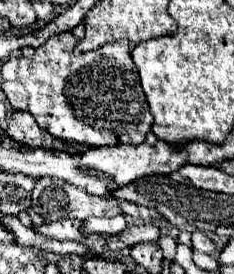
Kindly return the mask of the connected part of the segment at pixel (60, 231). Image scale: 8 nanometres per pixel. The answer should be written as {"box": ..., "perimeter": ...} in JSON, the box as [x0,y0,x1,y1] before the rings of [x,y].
{"box":[35,219,83,241],"perimeter":[[[59,219],[59,221],[53,221],[53,223],[45,223],[41,227],[37,227],[35,231],[39,231],[41,235],[45,237],[51,237],[51,239],[69,239],[69,241],[81,241],[83,239],[83,233],[81,233],[81,223],[77,219]]]}

